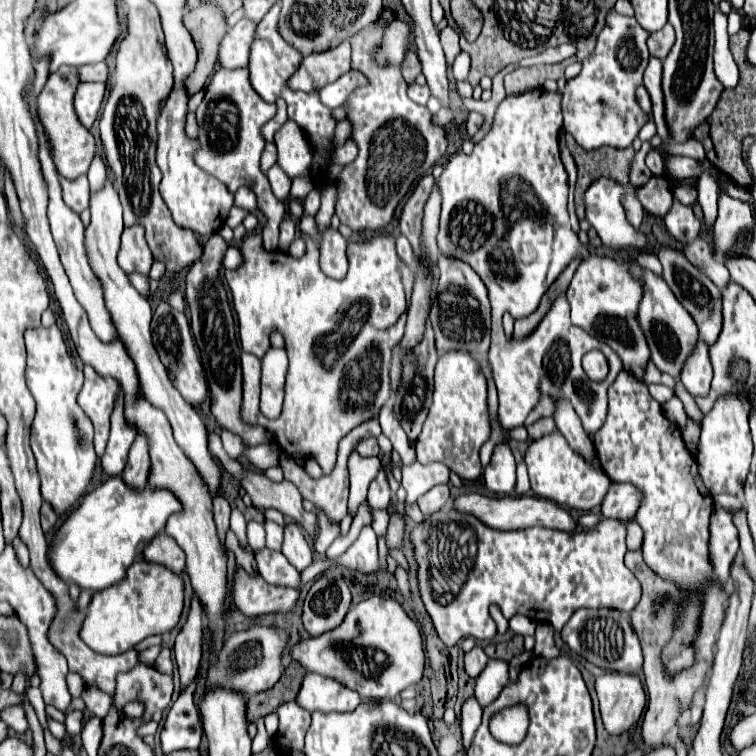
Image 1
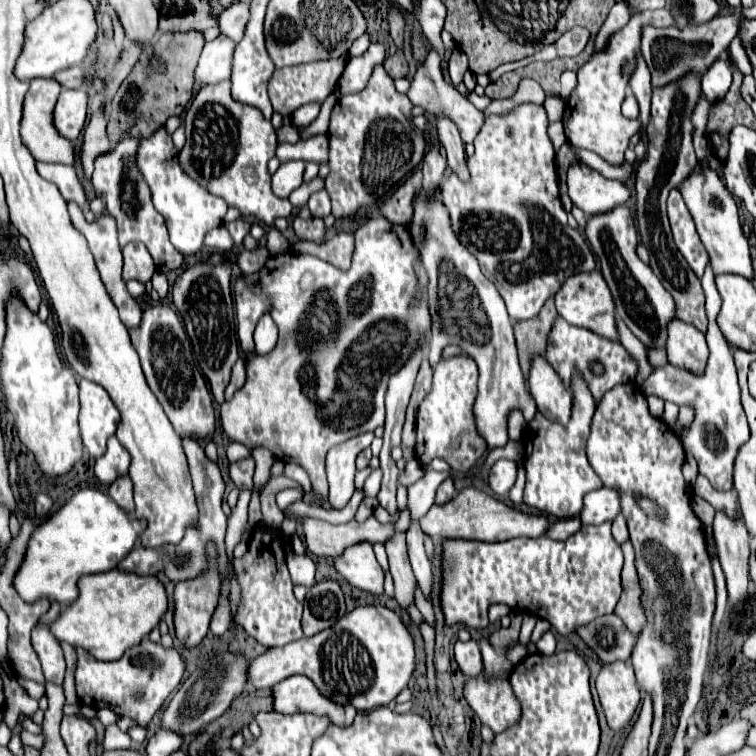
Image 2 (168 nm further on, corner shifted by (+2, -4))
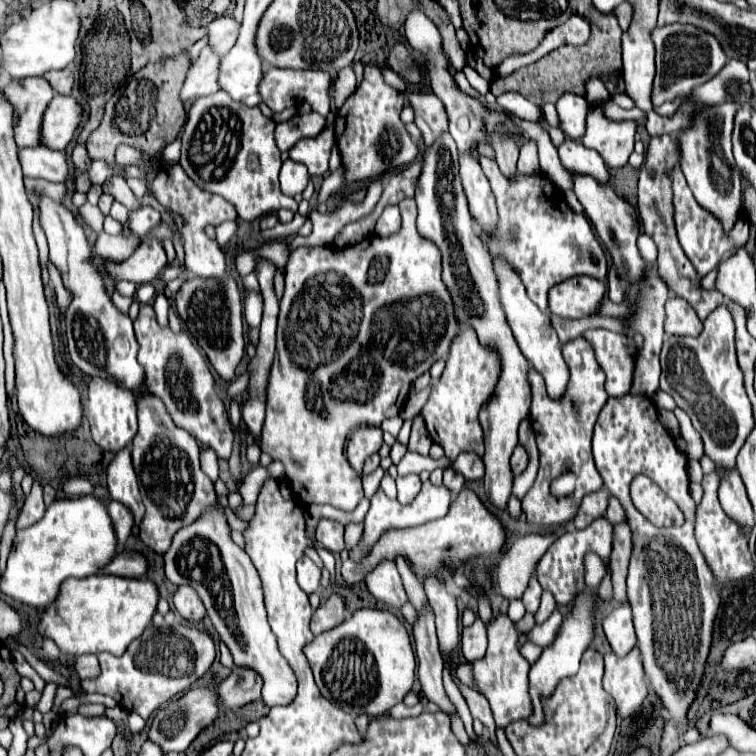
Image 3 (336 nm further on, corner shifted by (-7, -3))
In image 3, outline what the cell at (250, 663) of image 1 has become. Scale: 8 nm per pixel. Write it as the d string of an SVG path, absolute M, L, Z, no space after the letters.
M209 683L209 685L201 685L195 689L189 689L183 697L179 697L177 701L171 701L165 709L161 709L155 719L153 725L149 729L149 739L153 739L157 745L161 745L161 749L167 751L185 751L193 739L205 729L209 727L217 715L219 715L219 695L217 695L217 683Z

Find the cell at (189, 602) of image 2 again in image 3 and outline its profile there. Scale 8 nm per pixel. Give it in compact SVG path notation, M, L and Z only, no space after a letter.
M181 585L175 593L175 609L179 611L179 615L185 619L185 621L203 621L205 619L205 605L201 603L199 595L193 591L193 587L189 585Z

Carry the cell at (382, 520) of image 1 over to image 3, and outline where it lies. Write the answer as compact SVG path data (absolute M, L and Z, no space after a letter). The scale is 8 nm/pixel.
M395 559L395 565L397 565L397 569L399 569L399 575L401 575L401 579L403 579L403 587L405 587L405 591L407 591L407 597L409 597L411 605L413 605L415 609L421 609L423 603L427 603L423 585L417 583L417 579L413 577L413 573L409 571L409 567L407 567L407 563L405 563L403 559Z

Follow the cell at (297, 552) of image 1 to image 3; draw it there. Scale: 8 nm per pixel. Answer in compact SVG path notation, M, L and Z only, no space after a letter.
M303 557L297 563L297 583L305 593L315 593L321 585L321 569L309 557Z

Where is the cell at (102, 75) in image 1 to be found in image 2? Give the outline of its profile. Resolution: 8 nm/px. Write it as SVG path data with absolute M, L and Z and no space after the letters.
M72 66L72 68L64 70L64 72L56 72L54 80L64 88L82 88L84 76L82 76L82 70L78 66Z

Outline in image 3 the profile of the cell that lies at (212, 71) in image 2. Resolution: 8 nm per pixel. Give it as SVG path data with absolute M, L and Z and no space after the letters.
M205 47L201 55L195 59L185 85L181 89L183 101L195 101L203 95L213 95L219 91L217 87L217 71L219 71L221 57L213 51L213 47Z

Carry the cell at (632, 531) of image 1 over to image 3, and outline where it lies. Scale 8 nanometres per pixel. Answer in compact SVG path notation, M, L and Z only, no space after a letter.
M609 497L609 507L607 507L605 517L607 517L613 525L625 521L625 509L621 507L621 503L619 503L615 497Z

